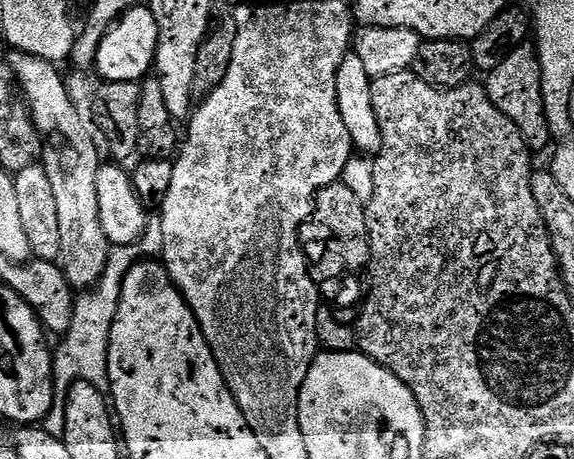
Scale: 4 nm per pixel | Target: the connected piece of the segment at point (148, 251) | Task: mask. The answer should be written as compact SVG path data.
M152 214L147 217L146 230L136 242L131 245L111 246L108 254L108 263L105 264L104 272L101 274L100 280L94 287L86 291L81 291L76 297L73 308L72 324L69 326L69 331L59 341L60 346L55 348L51 357L53 366L53 380L54 380L54 393L58 395L55 397L49 412L46 417L42 419L40 426L41 429L47 430L53 438L61 438L64 432L65 422L65 395L69 387L75 381L82 379L90 382L94 388L102 393L109 393L110 390L110 377L108 376L108 352L110 351L110 332L112 324L115 322L116 312L119 311L120 292L123 290L124 276L128 274L135 263L143 260L150 260L153 258L161 257L164 244L163 222L161 215Z

